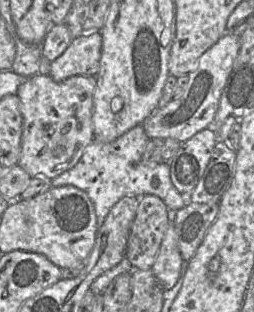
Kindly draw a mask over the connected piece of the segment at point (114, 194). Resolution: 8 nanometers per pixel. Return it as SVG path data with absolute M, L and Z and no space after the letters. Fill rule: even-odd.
M140 124L113 142L93 141L86 147L74 167L50 180L51 187L72 185L84 191L94 206L98 228L104 223L111 208L126 196L140 198L145 195L155 195L171 212L176 212L188 203L187 196L174 187L170 178L169 163L148 164L143 161L143 153L149 140Z

